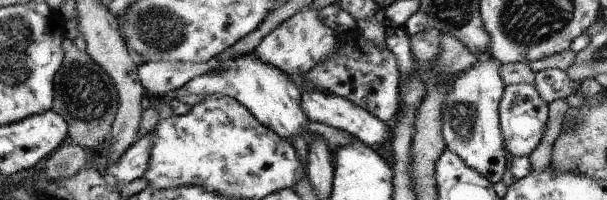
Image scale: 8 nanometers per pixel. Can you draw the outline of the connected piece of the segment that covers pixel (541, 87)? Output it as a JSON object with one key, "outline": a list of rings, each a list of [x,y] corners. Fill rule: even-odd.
{"outline":[[[556,68],[537,72],[533,84],[534,88],[538,90],[538,94],[542,96],[542,100],[546,100],[548,105],[552,100],[560,100],[560,98],[566,98],[570,94],[582,92],[580,82],[570,80],[568,72]]]}

